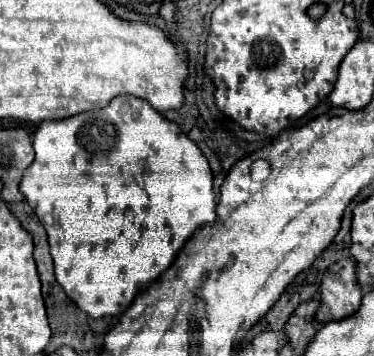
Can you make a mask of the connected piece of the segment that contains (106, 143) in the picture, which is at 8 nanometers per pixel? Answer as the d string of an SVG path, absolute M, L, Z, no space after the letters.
M117 95L111 99L111 103L103 109L91 109L67 119L57 121L43 121L35 135L33 135L33 149L35 159L25 169L23 179L19 183L19 189L29 205L35 205L35 215L43 223L47 235L49 235L49 247L51 257L55 263L55 277L63 291L91 317L103 317L103 315L121 315L127 305L135 299L135 295L143 289L147 289L175 259L175 255L183 249L183 245L193 237L195 229L215 221L215 195L213 195L213 175L209 169L207 159L199 151L199 147L181 133L181 129L165 119L161 113L157 113L147 101L133 97L133 95Z

